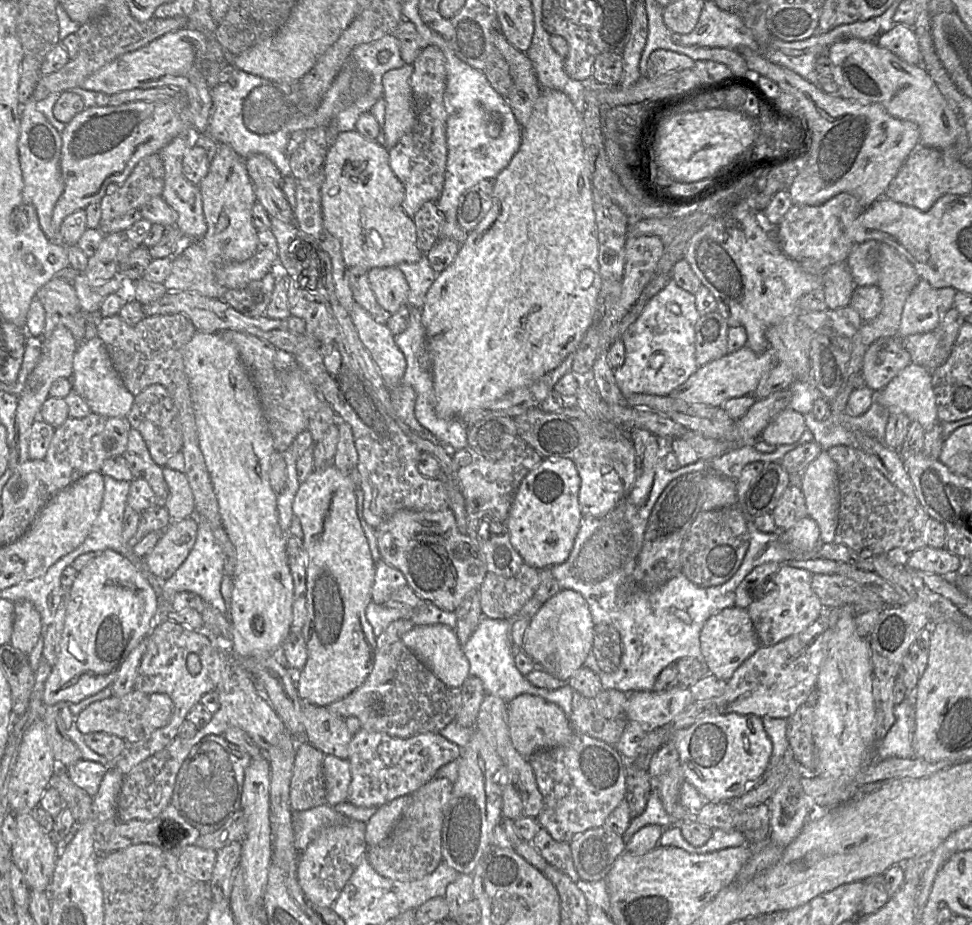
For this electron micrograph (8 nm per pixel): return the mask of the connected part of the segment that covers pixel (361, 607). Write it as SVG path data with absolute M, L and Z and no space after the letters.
M334 465L323 469L314 470L308 478L300 484L292 504L294 517L297 518L303 530L303 545L308 554L306 564L306 609L307 617L302 627L302 635L307 648L307 661L304 667L296 673L296 686L298 694L303 701L316 706L327 707L329 704L340 700L358 687L366 680L373 669L374 660L377 652L376 636L373 628L366 618L366 608L372 601L372 586L375 577L375 562L371 556L367 538L357 515L355 485L350 478L342 474Z

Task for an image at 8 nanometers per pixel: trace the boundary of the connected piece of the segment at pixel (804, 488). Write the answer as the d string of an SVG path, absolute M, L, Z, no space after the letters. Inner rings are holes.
M821 450L801 473L800 490L807 516L819 527L820 543L833 543L838 523L839 493L837 465L827 451Z

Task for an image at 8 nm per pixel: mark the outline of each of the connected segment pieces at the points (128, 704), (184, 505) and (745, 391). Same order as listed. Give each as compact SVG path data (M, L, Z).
M137 689L122 696L110 696L87 706L76 717L80 732L85 735L93 732L104 732L124 739L126 742L138 742L155 730L166 726L172 716L174 703L167 694L145 694Z
M168 467L162 469L169 488L169 494L163 504L167 508L172 521L194 516L194 497L187 476L183 472Z
M743 347L733 353L727 353L697 370L680 386L675 388L670 396L682 399L688 403L700 403L713 407L721 407L731 398L752 395L760 379L773 367L775 358L770 350L755 353L748 347Z

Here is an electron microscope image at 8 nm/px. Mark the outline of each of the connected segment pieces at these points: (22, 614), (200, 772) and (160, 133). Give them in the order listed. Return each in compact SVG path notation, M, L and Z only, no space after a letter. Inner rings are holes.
M29 601L14 603L14 623L10 644L29 655L41 634L41 617Z
M209 735L191 749L176 777L171 804L180 816L201 835L213 833L222 828L241 810L245 769L252 757L241 747L227 741L223 735Z
M135 101L119 106L85 108L77 114L61 132L61 174L64 190L55 204L52 226L59 231L61 223L77 210L84 210L92 203L98 203L114 188L121 186L138 162L144 157L158 153L178 136L187 136L190 126L182 119L171 103Z

